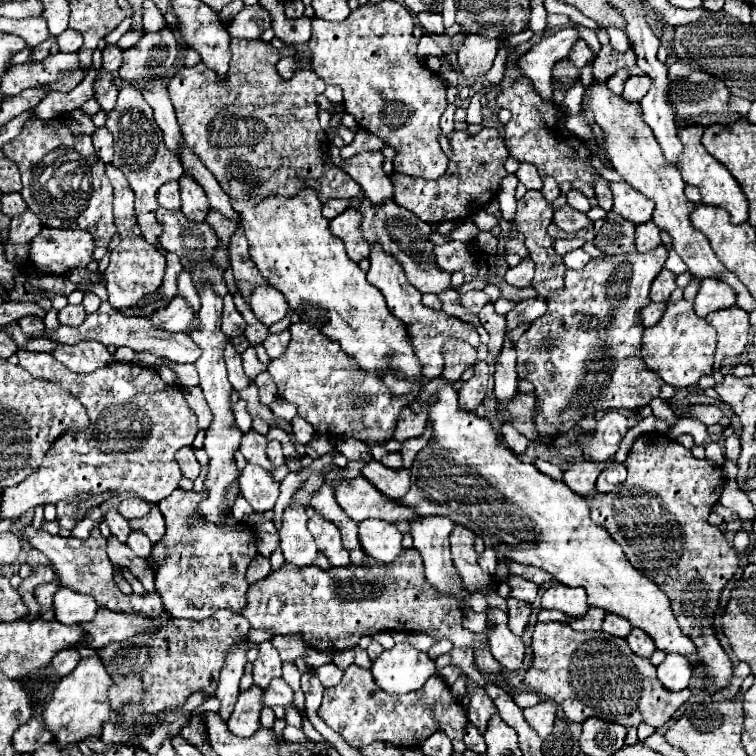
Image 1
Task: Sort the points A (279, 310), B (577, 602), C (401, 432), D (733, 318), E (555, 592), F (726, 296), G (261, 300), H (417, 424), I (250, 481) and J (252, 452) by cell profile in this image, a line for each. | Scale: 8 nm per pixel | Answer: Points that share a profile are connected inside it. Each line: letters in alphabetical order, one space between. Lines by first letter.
A G
B E
C H
D
F
I
J

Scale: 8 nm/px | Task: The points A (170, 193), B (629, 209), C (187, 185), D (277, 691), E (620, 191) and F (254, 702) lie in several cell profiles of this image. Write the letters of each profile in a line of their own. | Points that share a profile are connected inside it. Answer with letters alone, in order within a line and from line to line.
A
B E
C
D
F

